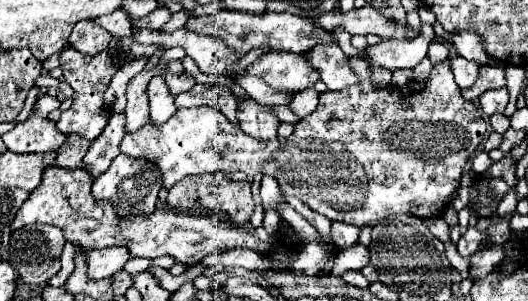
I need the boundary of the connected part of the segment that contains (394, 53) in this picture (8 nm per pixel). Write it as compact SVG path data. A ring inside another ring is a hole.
M427 23L421 24L421 34L414 40L382 40L366 48L368 62L380 68L414 68L428 52L428 46L435 33Z

